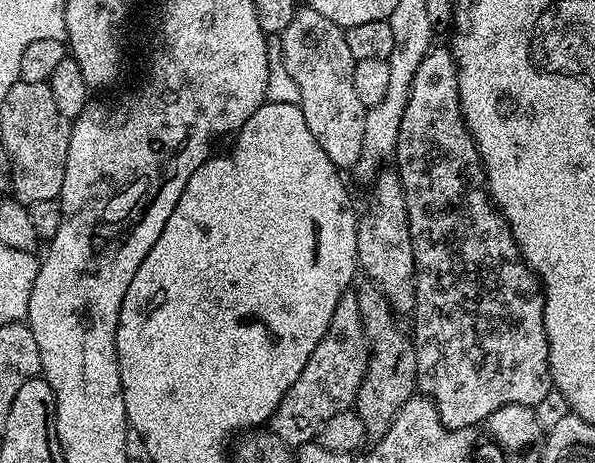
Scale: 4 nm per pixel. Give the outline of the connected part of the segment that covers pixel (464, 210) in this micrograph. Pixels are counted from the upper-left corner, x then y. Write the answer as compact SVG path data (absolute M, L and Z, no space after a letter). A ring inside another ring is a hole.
M433 47L429 49L427 55L422 59L422 63L418 65L418 71L414 71L414 79L410 83L410 95L406 103L406 111L402 113L402 127L398 131L398 143L394 154L394 168L400 174L400 182L404 188L404 198L406 199L406 211L408 212L408 222L410 223L410 239L414 247L414 263L416 264L416 307L414 310L414 318L416 317L416 333L414 332L414 341L416 344L416 383L419 392L423 396L428 397L434 403L434 407L438 411L438 415L442 419L442 423L448 429L470 429L480 424L487 422L490 415L494 415L494 411L498 411L498 407L506 407L510 403L518 403L519 405L536 406L552 388L552 376L550 375L550 359L548 358L548 336L546 335L546 327L544 326L544 291L540 283L539 277L532 272L532 269L524 262L524 256L520 254L520 249L516 245L516 241L512 238L512 232L508 226L508 222L500 216L499 209L492 203L491 197L488 196L486 188L486 178L484 176L484 163L480 160L480 152L476 146L476 141L472 138L472 132L468 129L468 125L464 122L464 112L460 110L460 92L458 91L458 71L456 70L456 61L452 58L451 48Z

